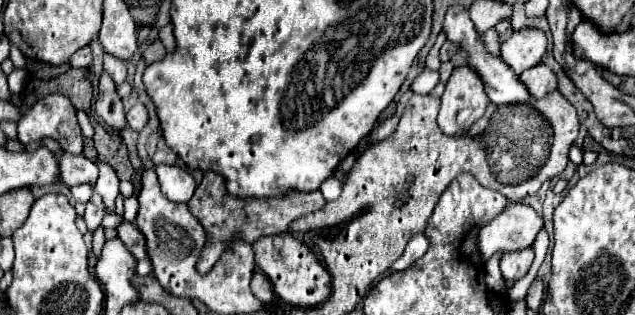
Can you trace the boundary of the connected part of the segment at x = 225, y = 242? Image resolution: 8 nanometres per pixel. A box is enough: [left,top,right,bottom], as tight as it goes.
[188,173,326,273]

